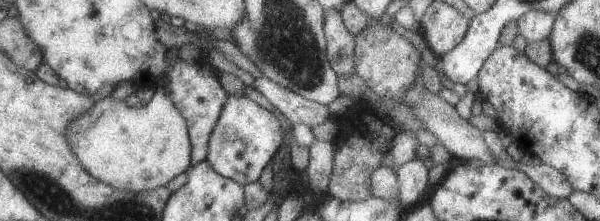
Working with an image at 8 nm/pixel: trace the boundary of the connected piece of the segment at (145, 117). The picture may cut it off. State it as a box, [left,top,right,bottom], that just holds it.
[67,82,193,192]

